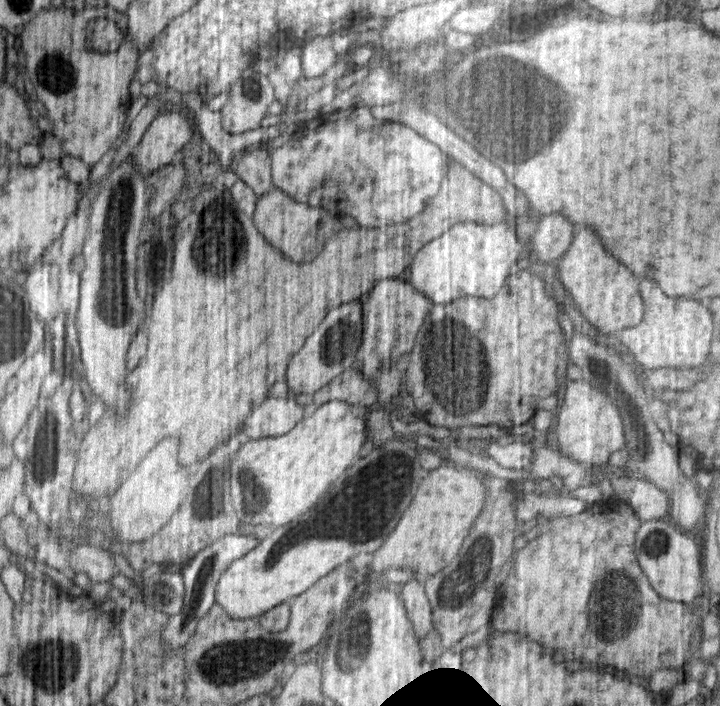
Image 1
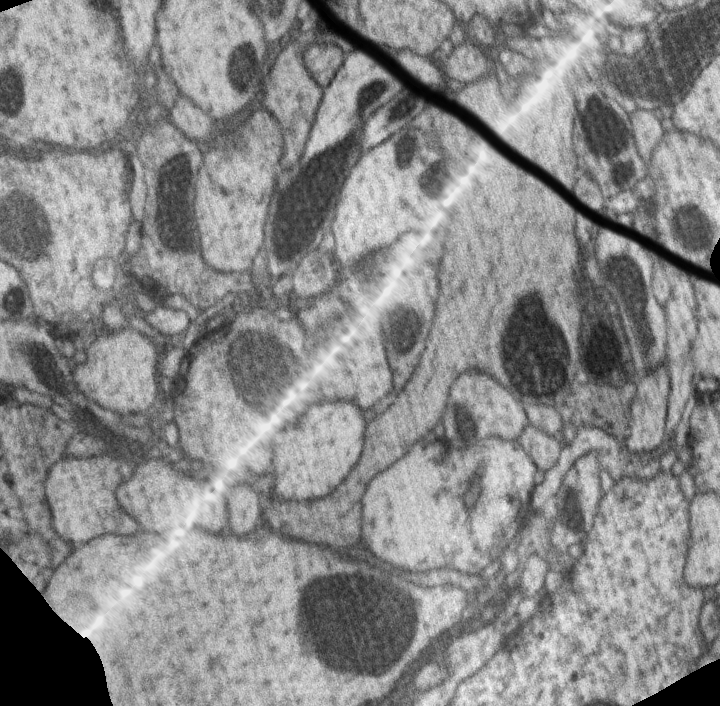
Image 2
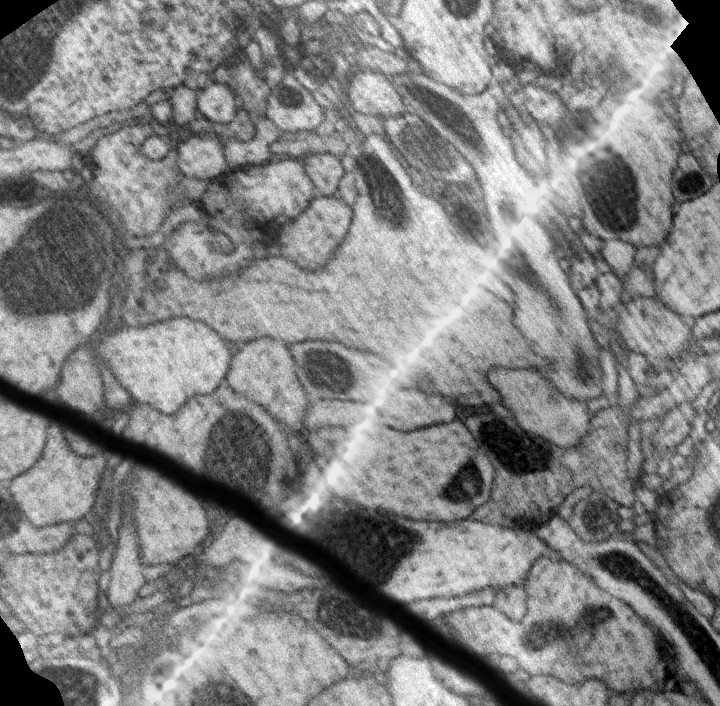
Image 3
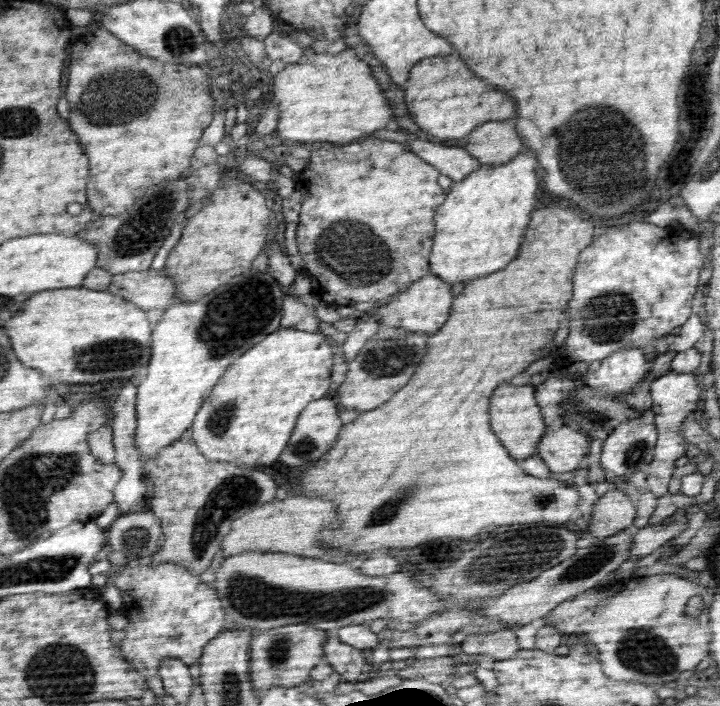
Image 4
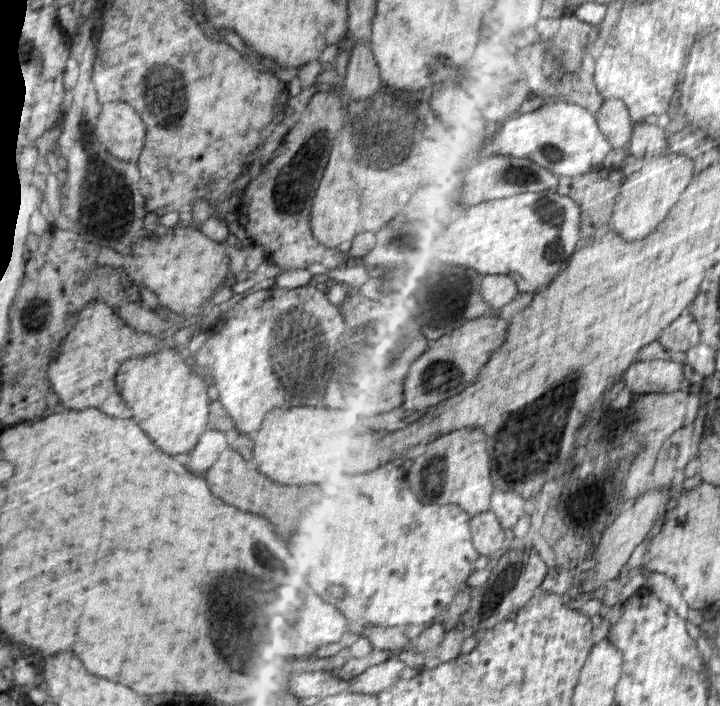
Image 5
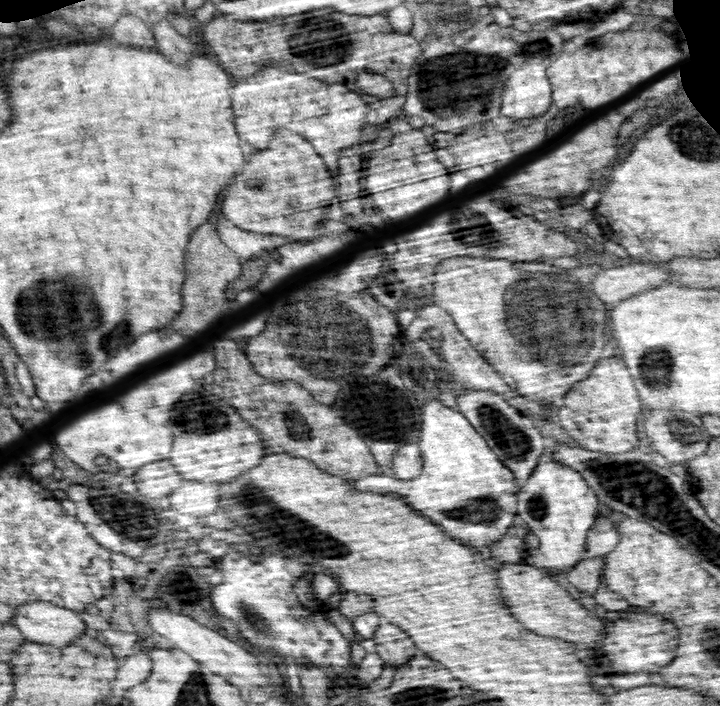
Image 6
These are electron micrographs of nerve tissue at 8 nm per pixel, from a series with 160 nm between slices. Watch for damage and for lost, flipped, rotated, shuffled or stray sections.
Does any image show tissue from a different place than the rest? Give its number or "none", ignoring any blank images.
none

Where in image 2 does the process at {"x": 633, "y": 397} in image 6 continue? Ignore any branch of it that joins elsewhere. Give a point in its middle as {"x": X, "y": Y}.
{"x": 322, "y": 61}

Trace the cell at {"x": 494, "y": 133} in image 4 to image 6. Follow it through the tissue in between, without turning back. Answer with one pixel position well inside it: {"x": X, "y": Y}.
{"x": 246, "y": 244}

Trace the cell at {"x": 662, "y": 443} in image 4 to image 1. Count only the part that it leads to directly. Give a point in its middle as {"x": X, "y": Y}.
{"x": 317, "y": 58}

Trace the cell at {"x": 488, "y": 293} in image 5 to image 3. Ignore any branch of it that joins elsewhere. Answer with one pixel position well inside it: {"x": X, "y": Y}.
{"x": 406, "y": 409}

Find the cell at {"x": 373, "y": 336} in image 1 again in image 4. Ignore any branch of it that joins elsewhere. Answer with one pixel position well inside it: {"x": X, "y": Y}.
{"x": 423, "y": 308}

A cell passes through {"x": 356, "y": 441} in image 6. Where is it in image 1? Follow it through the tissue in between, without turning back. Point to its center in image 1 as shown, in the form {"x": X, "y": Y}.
{"x": 330, "y": 350}

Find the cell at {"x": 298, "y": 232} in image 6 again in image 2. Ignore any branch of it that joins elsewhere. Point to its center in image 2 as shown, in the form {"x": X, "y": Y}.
{"x": 158, "y": 497}

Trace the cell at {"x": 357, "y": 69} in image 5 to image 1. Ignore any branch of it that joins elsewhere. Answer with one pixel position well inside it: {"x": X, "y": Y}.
{"x": 414, "y": 599}

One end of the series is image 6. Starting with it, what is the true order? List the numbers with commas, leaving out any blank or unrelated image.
6, 5, 2, 1, 3, 4

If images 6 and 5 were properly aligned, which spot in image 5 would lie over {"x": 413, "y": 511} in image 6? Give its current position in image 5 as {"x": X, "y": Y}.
{"x": 552, "y": 281}

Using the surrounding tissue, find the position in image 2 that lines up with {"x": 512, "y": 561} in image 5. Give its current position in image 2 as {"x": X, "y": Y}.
{"x": 573, "y": 447}

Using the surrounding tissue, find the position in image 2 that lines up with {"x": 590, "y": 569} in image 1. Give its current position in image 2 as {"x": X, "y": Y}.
{"x": 60, "y": 253}

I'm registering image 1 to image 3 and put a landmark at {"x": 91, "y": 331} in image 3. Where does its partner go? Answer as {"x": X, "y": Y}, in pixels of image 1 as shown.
{"x": 532, "y": 184}

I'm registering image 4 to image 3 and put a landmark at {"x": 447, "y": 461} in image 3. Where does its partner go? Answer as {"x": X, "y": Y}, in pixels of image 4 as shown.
{"x": 245, "y": 438}

